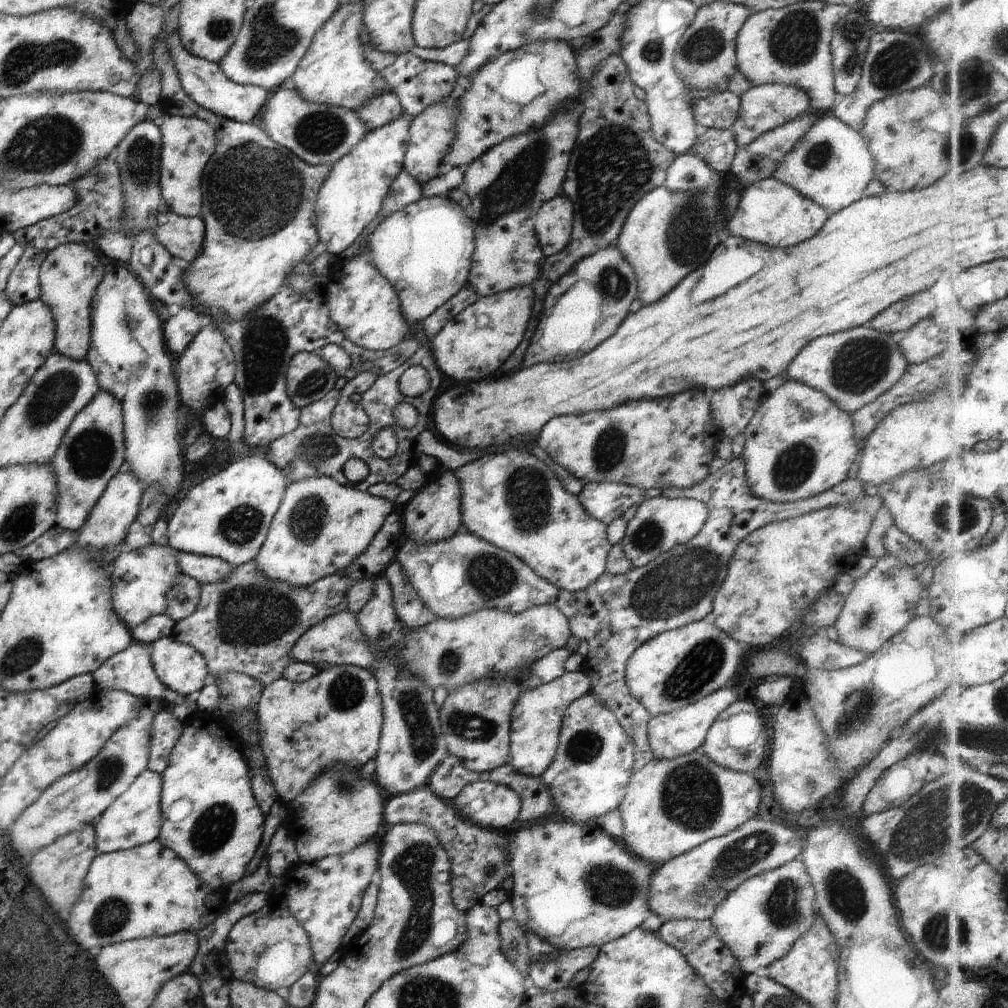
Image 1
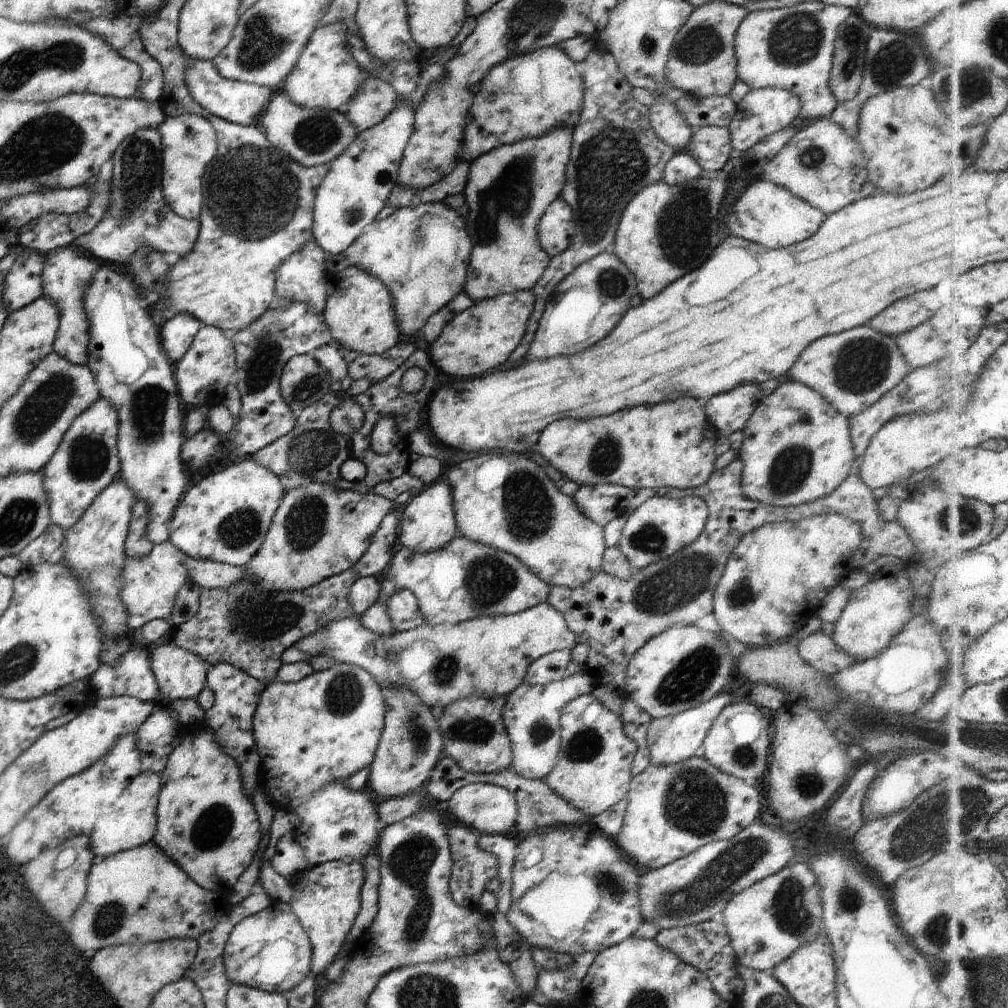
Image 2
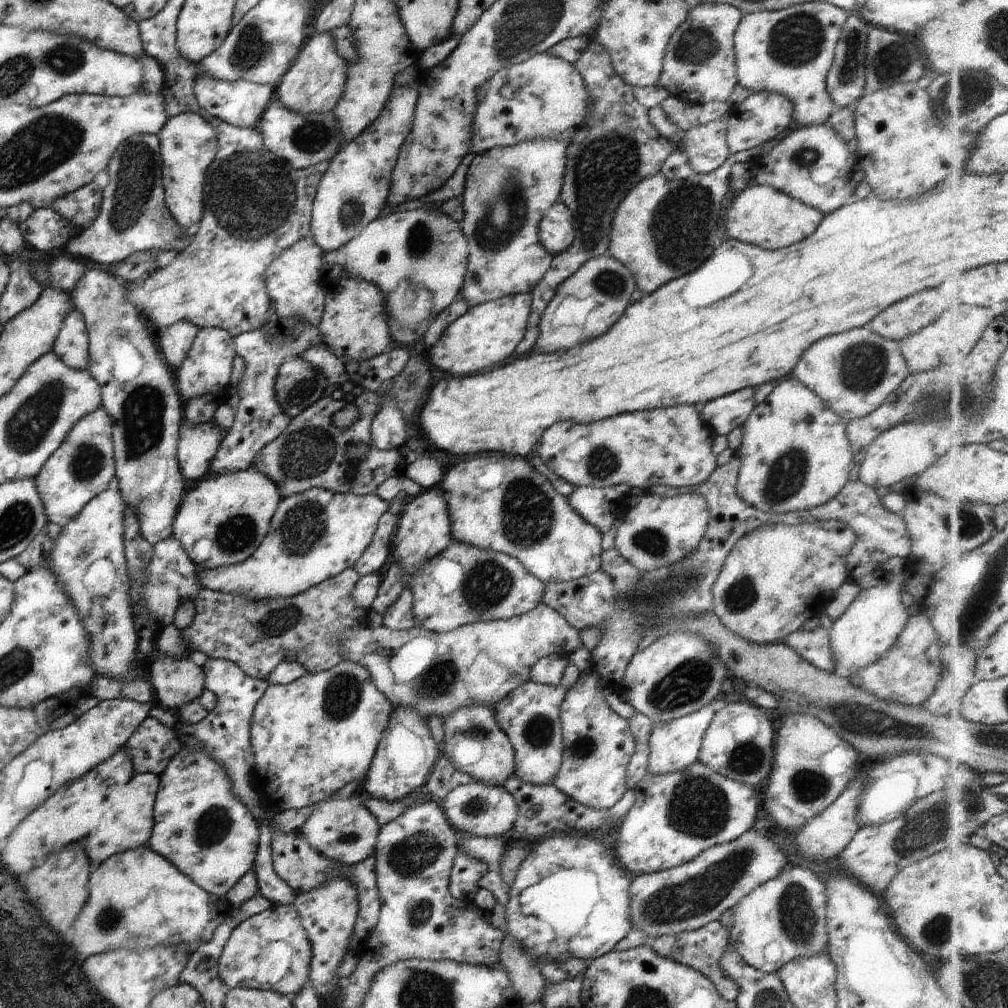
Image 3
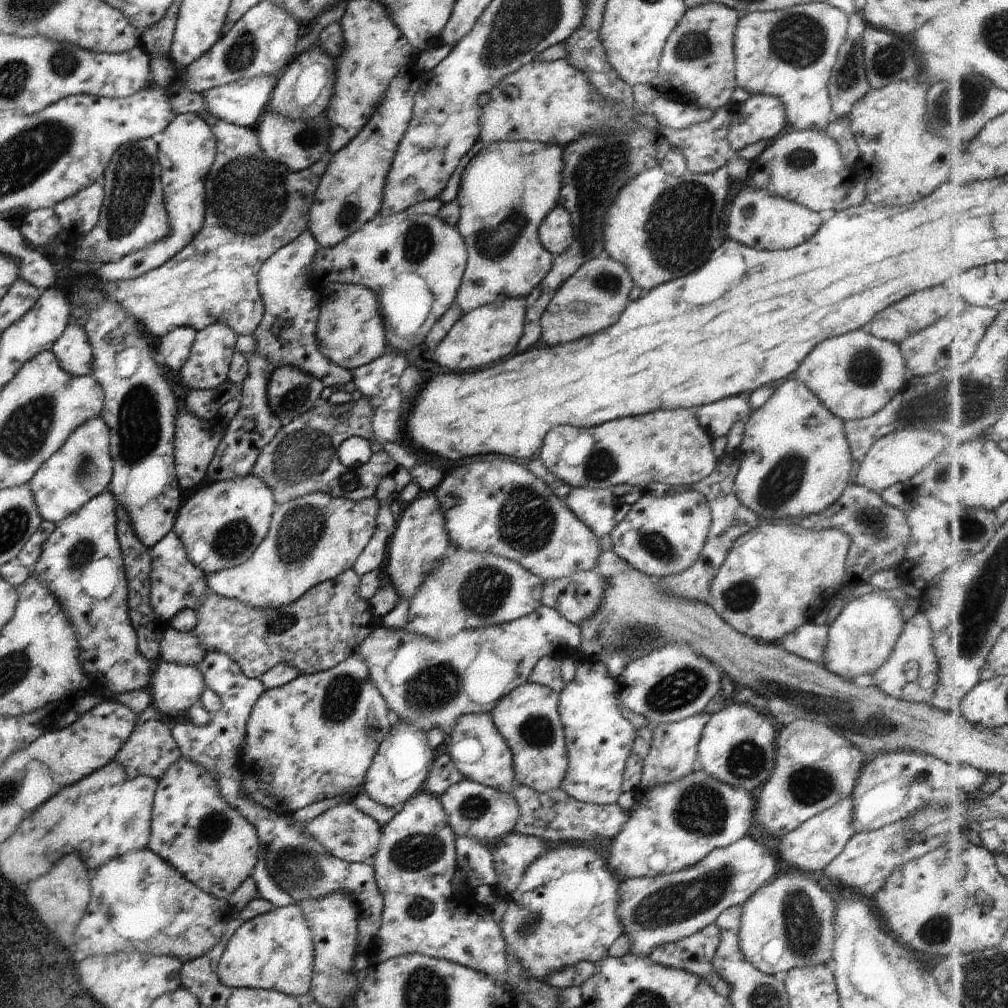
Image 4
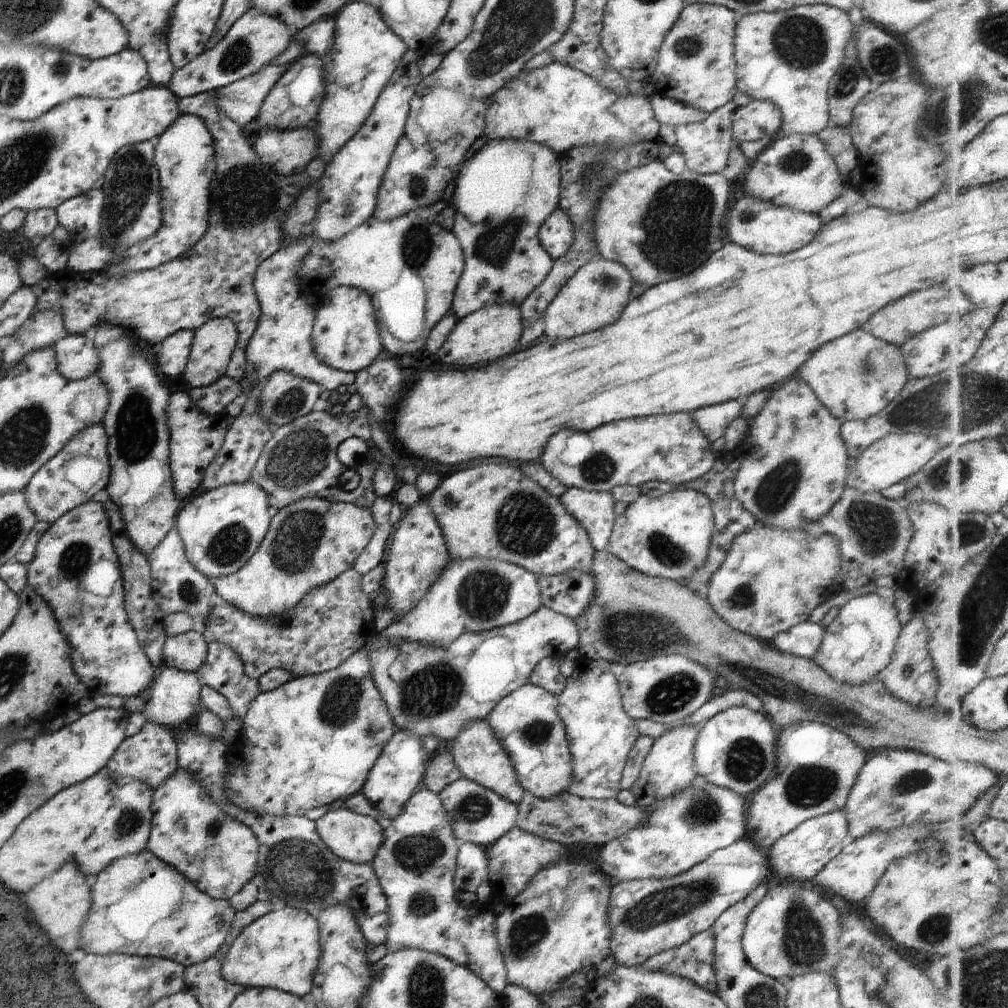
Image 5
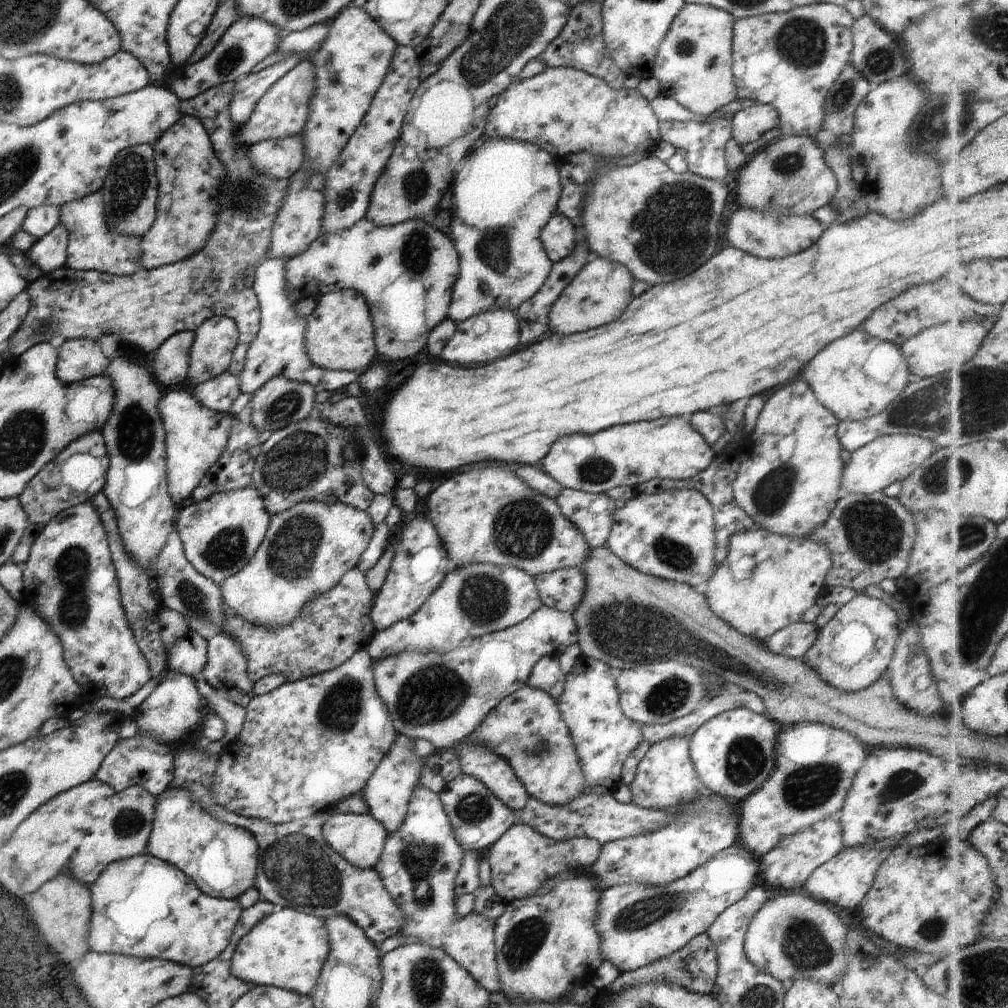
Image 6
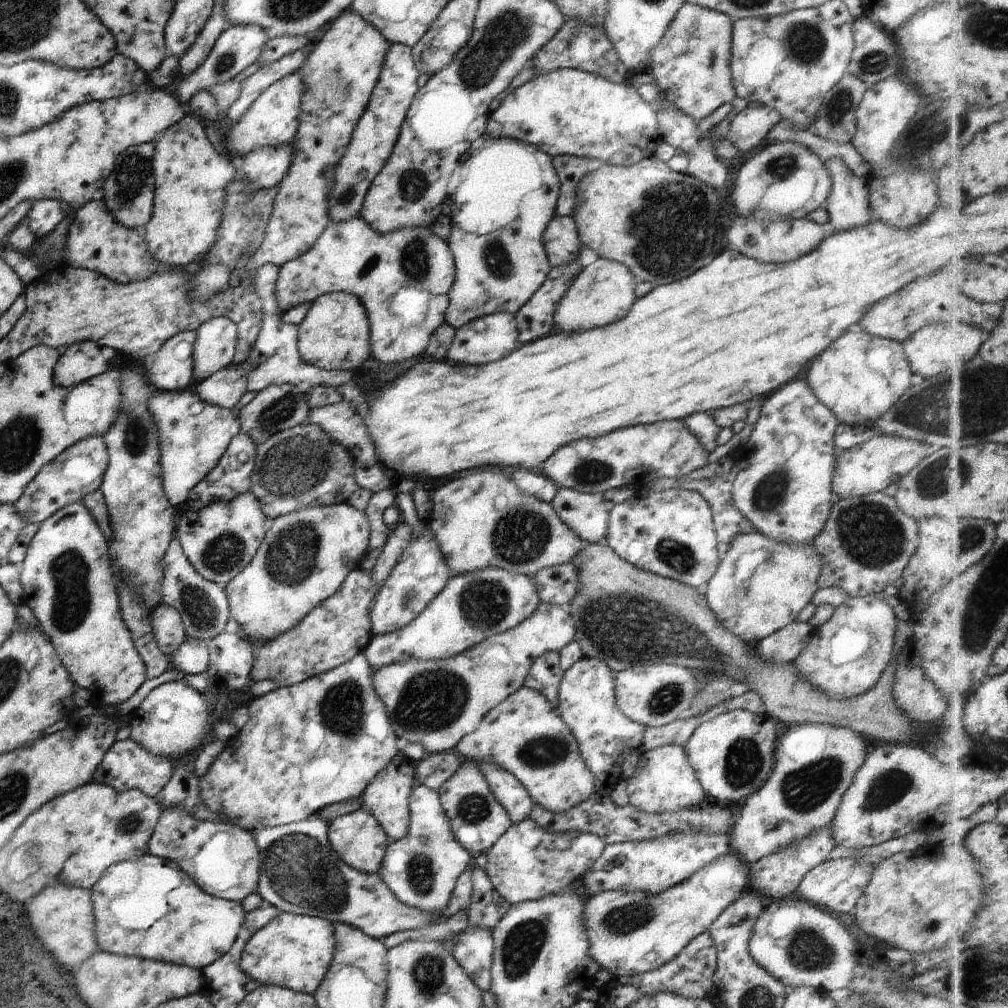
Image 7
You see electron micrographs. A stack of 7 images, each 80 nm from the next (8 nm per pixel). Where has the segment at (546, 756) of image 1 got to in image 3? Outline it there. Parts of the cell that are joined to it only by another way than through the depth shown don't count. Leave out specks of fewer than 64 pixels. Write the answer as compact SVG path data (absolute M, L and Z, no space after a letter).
M528 681L512 690L495 705L496 720L508 736L514 750L514 775L527 784L551 785L562 765L563 733L560 704L568 688L549 686Z

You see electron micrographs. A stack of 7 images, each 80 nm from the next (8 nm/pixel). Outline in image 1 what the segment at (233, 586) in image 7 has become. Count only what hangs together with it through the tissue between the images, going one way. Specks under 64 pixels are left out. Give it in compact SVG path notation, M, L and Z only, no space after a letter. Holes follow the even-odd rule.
M307 477L290 483L283 494L278 512L271 520L264 544L256 555L256 566L266 578L287 582L295 587L310 586L334 573L344 572L368 548L384 524L384 519L395 508L396 504L392 501L371 495L368 491L342 486L332 477ZM179 551L175 554L179 569L202 585L224 580L232 570L231 564L216 557L205 557Z

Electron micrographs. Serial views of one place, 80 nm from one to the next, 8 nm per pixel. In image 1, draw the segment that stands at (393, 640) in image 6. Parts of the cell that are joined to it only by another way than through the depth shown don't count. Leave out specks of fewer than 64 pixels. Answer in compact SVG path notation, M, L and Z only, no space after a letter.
M467 530L448 540L422 545L404 541L397 552L404 579L416 590L424 606L437 619L457 619L478 609L520 614L540 605L554 605L559 588L540 578L523 560Z

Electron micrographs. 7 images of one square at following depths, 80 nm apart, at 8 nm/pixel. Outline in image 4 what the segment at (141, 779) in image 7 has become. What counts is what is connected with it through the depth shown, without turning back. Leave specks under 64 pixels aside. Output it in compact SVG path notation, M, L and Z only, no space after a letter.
M150 719L133 731L116 753L114 760L124 769L128 780L145 776L159 782L168 768L181 756L180 749L171 733L171 726L157 719Z

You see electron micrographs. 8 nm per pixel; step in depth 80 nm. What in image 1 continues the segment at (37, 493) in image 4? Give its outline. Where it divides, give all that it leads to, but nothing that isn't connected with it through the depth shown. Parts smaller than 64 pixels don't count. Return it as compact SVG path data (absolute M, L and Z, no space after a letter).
M100 389L74 417L50 461L57 486L55 524L64 530L77 531L87 521L110 479L126 466L122 409L115 396Z

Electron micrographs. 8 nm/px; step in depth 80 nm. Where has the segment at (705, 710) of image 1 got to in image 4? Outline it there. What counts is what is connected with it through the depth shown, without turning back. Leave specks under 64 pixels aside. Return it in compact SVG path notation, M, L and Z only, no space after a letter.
M702 712L680 722L659 724L653 732L650 752L645 758L642 778L635 793L643 793L659 785L667 785L669 782L681 779L694 772L696 770L695 760L701 732L709 720L710 714Z

